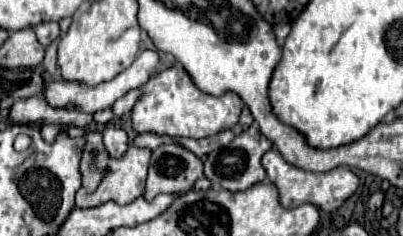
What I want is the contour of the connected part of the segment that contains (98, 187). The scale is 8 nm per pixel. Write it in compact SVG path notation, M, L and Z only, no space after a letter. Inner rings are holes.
M130 145L124 157L120 159L108 157L106 149L100 149L100 153L92 157L92 169L88 169L88 173L84 173L82 177L82 187L76 193L76 207L96 207L108 201L114 201L116 205L128 205L136 201L136 197L144 193L148 161L150 161L150 149L146 147Z

